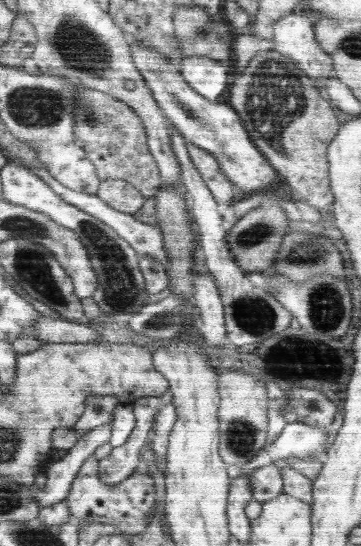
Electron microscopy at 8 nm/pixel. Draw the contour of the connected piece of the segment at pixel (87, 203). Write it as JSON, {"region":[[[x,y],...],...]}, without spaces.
{"region":[[[28,168],[32,173],[35,173],[42,181],[46,182],[46,185],[53,189],[54,193],[58,194],[58,197],[65,199],[70,205],[78,206],[78,209],[85,211],[86,213],[92,214],[94,217],[106,222],[106,225],[111,226],[122,238],[124,238],[134,250],[137,250],[139,256],[149,255],[155,257],[160,263],[167,262],[166,250],[164,249],[164,242],[162,239],[162,231],[159,230],[157,225],[148,225],[138,221],[133,215],[122,213],[121,211],[116,211],[113,207],[106,205],[100,201],[100,199],[95,194],[86,194],[75,191],[62,185],[59,181],[56,181],[50,173],[44,168]]]}

